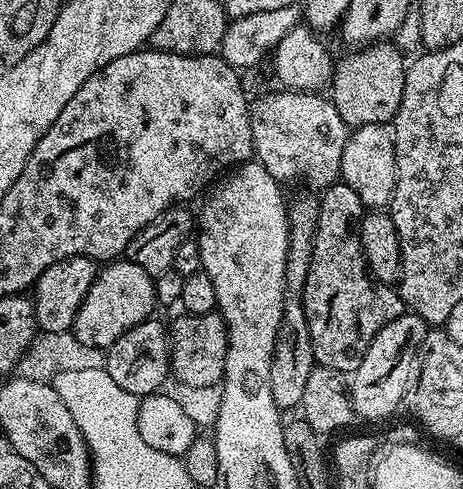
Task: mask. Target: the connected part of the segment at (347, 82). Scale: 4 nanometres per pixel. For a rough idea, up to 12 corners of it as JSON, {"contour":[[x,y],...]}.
{"contour":[[392,41],[335,64],[330,98],[355,129],[391,124],[406,55]]}

